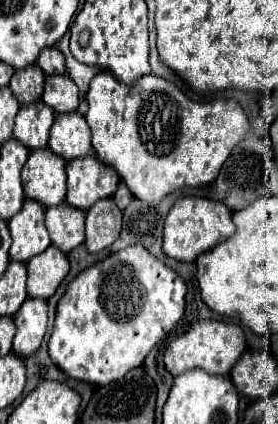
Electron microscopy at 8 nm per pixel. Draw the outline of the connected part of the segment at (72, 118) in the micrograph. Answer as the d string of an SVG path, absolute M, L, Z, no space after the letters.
M77 112L57 114L51 126L49 136L49 150L63 160L71 158L85 158L91 152L91 138L89 126L83 116Z

